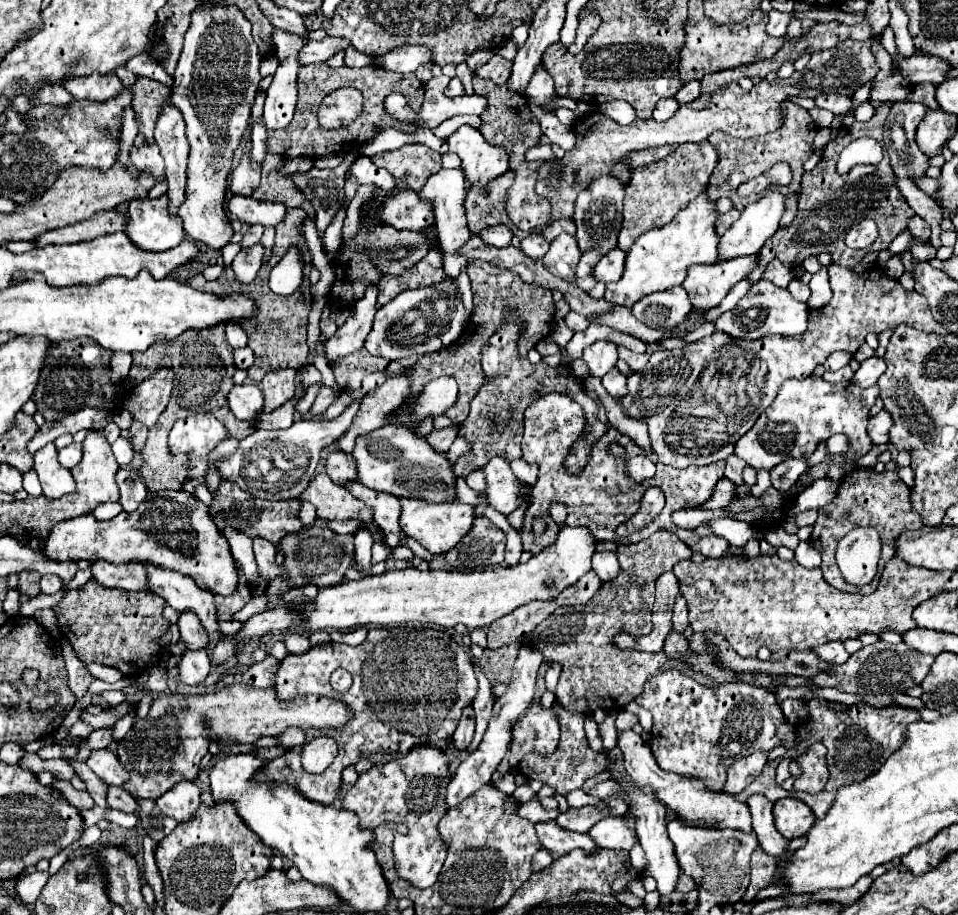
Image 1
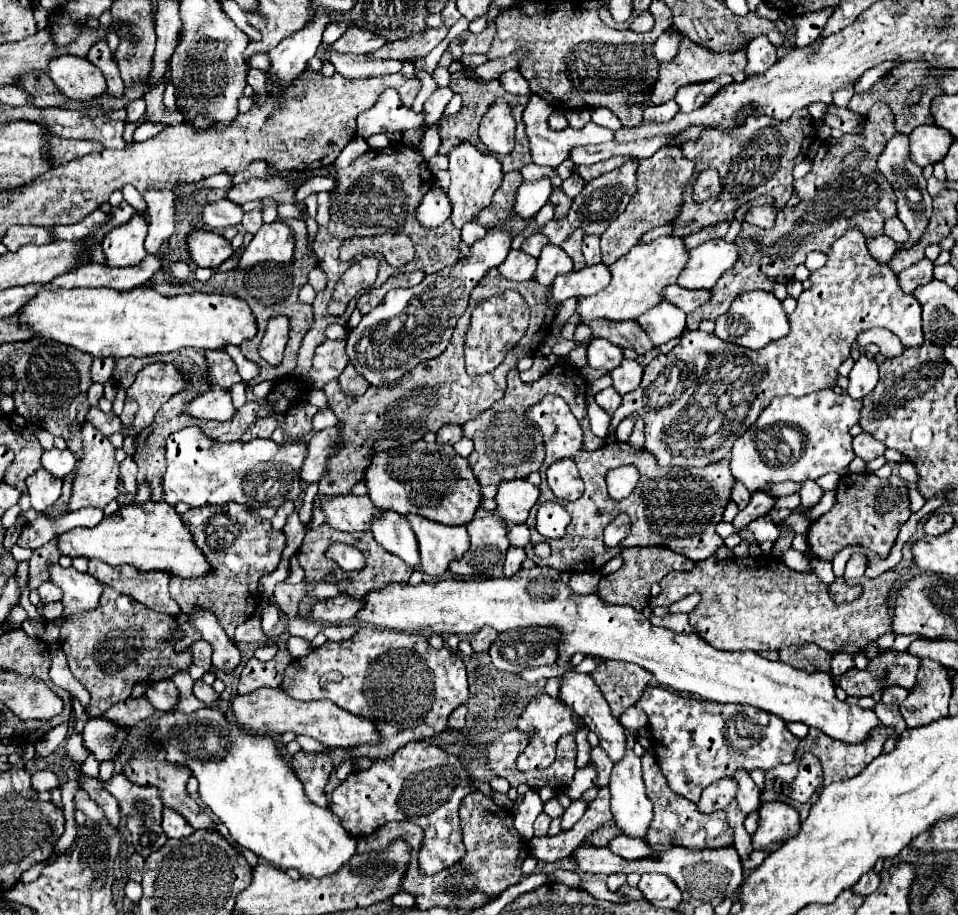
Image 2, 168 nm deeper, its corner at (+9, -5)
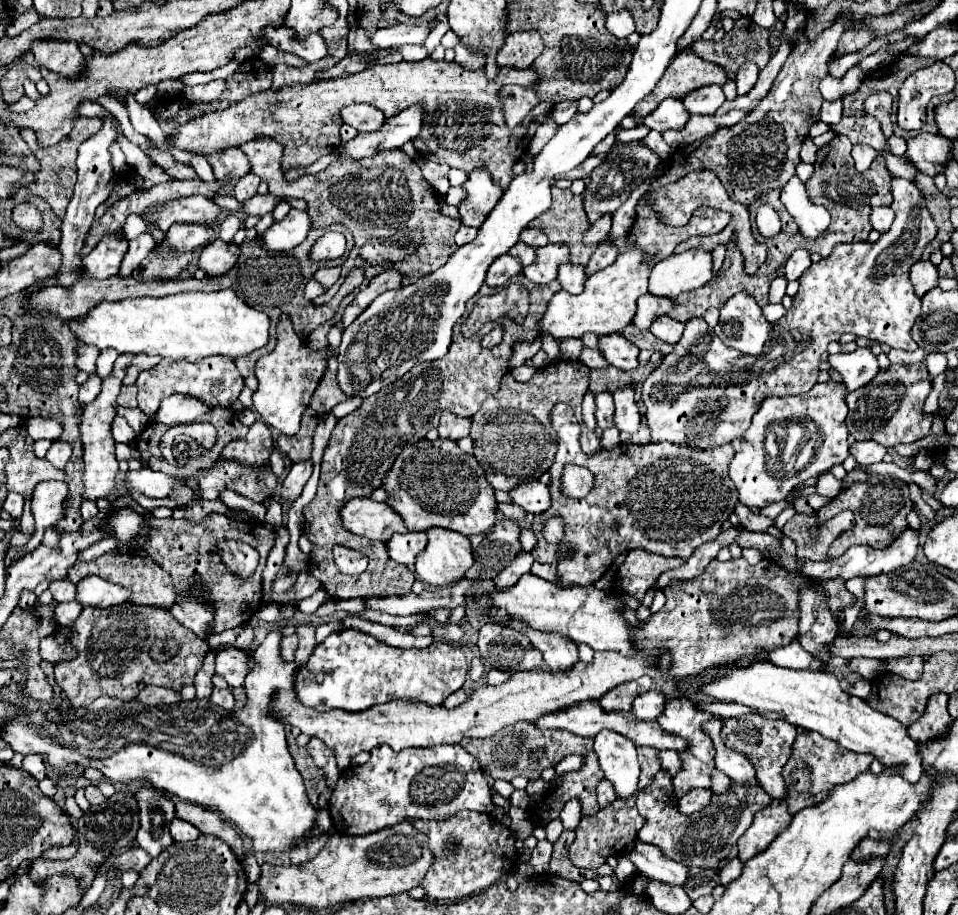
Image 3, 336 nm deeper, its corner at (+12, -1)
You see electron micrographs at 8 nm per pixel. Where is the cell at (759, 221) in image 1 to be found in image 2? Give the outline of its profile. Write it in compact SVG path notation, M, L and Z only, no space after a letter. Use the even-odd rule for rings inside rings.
M710 240L688 254L688 264L680 272L678 286L688 290L710 290L718 278L730 270L738 260L738 246L734 242Z

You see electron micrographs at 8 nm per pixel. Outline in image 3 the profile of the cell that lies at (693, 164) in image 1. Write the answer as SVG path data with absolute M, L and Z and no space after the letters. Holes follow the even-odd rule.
M607 238L605 242L601 242L601 244L595 248L595 252L593 252L593 256L591 256L591 260L589 260L587 268L585 268L587 274L591 276L591 274L595 274L597 270L607 268L613 260L617 260L617 256L619 256L619 248L613 246L613 240L611 240L611 238Z

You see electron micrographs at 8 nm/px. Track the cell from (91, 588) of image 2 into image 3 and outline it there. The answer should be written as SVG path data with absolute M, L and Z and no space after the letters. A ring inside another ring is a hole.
M85 576L77 582L77 602L81 606L93 606L93 608L107 608L121 602L129 602L129 590L105 582L99 576Z

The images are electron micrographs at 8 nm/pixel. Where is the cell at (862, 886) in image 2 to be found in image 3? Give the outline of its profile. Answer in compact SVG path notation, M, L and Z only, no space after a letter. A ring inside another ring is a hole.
M867 837L853 850L851 858L854 861L865 861L872 857L883 857L889 853L891 845L890 842L883 841L882 839L877 841Z

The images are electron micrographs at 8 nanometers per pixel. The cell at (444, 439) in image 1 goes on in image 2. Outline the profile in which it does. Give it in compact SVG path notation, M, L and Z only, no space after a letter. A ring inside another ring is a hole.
M446 424L438 430L438 442L440 444L456 444L464 436L462 426L458 424Z

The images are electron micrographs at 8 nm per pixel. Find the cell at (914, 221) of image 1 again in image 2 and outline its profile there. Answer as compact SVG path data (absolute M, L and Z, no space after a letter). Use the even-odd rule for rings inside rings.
M896 216L888 218L888 222L884 222L884 234L886 234L888 238L892 238L896 244L902 244L904 238L908 238L908 232L906 232L904 224L902 224Z

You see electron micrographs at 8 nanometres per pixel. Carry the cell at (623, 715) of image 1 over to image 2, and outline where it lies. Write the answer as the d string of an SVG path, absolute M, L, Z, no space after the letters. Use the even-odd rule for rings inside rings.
M636 706L628 708L618 720L620 720L620 724L624 728L630 728L630 730L640 730L640 728L644 728L648 724L648 716L640 708L636 708Z

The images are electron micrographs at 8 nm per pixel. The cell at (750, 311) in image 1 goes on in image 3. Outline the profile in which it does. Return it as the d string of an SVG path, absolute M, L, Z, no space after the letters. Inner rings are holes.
M739 292L721 308L715 334L743 354L761 354L773 324L763 316L761 306L749 292Z

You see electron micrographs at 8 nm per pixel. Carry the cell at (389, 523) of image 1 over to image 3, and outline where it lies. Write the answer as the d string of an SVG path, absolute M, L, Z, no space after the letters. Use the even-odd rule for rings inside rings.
M405 532L405 534L393 534L387 542L389 556L405 566L413 566L415 556L425 548L427 536L423 532Z

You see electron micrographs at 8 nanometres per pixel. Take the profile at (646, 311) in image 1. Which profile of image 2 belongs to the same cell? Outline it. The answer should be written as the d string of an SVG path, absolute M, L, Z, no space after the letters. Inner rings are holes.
M660 302L638 318L642 330L650 336L656 346L666 344L672 338L678 338L686 328L686 314L672 306L670 302Z

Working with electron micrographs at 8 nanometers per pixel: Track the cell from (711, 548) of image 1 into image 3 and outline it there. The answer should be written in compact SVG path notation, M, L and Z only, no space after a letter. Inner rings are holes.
M557 402L551 410L551 426L557 432L557 454L555 462L549 468L551 474L551 506L549 510L535 514L531 530L537 544L531 550L537 562L557 562L559 568L559 586L591 586L601 578L601 574L609 568L617 554L629 552L633 548L643 548L661 556L679 556L689 558L699 546L711 542L719 536L721 524L729 518L737 504L737 492L733 490L733 482L727 474L727 466L733 458L733 448L729 444L717 450L693 450L689 446L673 446L671 442L659 444L617 444L613 450L599 450L597 454L585 454L579 446L579 422L569 406ZM565 464L579 464L585 466L593 476L595 484L585 498L573 500L561 494L561 466ZM551 514L559 514L565 520L565 538L561 544L549 544L543 538L542 529ZM619 522L617 530L611 530L611 524ZM559 548L571 548L571 558L559 556Z

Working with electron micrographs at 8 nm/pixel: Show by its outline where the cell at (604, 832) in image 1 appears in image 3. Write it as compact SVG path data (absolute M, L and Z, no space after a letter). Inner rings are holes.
M633 840L627 846L625 856L637 866L637 870L641 874L645 874L645 876L649 876L653 880L661 880L661 882L683 886L685 880L689 878L687 868L681 866L679 862L667 858L659 846L645 844L641 840Z

